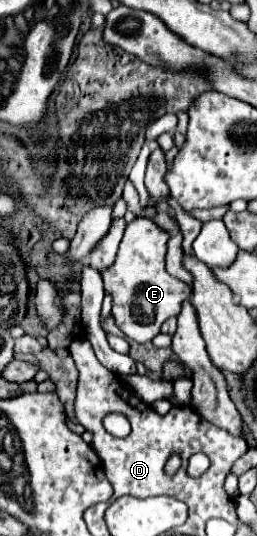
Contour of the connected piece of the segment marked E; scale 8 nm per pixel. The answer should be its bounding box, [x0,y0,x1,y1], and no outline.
[103,219,189,343]

